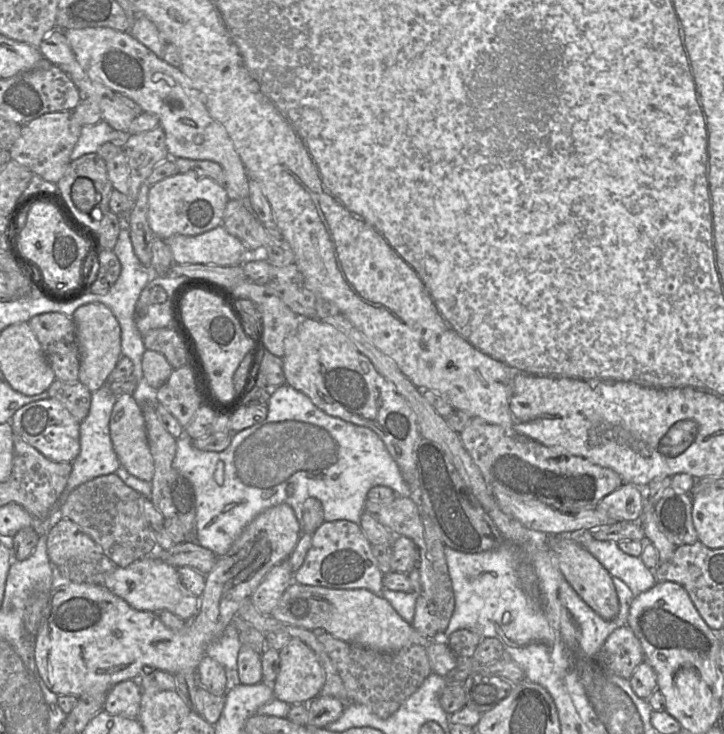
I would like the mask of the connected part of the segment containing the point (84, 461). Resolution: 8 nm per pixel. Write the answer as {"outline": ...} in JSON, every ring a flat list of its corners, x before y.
{"outline":[[107,381,105,385,92,392,88,414,79,425,80,451,78,456,71,462,72,471,66,485,65,493,71,492,81,484,99,476,113,474,120,467,109,431,110,416,116,399,110,393]]}

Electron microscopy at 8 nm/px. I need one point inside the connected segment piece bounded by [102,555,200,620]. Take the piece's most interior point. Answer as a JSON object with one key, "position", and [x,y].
{"position":[149,584]}

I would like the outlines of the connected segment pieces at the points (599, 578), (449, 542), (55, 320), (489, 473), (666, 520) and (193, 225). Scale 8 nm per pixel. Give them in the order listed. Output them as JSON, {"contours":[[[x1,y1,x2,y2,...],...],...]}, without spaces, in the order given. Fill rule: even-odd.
{"contours":[[[551,537,549,546,555,554,558,566,578,596,602,618,614,619,619,612,619,600,612,576,585,548,566,537]],[[421,437,416,450,416,469,420,496,416,491,412,491,410,498,418,506,425,527,425,536,420,546,420,594,425,597,427,605,433,605,433,613,438,618,438,634,445,632,455,608,444,546,463,553,480,553,499,547,503,542,503,536,459,474,448,450,434,441]],[[50,312,32,317,28,324,38,339,56,379,77,382,79,350,72,317]],[[472,418,459,435,464,448,492,490,500,491,508,497,522,502,540,502,562,512,578,513,595,509,605,496,624,484,623,479,610,468,572,455,563,448,544,445,510,428,488,423,481,418]],[[671,488,653,506,655,523,664,536,675,545,698,542,692,518,693,497]],[[178,173,149,187,147,221,153,233,163,241,176,235,196,236,222,225,228,200,224,184,195,173]]]}

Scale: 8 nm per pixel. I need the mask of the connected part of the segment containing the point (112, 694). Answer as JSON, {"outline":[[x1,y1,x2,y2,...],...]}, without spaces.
{"outline":[[133,680,117,683,108,692,103,711,136,718,140,710,142,691,141,686]]}

